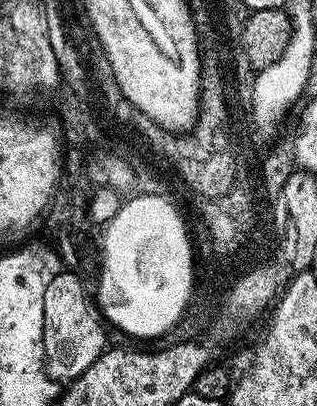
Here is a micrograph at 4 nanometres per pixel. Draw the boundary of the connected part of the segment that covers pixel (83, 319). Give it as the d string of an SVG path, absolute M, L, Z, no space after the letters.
M79 292L74 299L53 299L52 294L46 293L43 297L43 345L45 370L51 378L58 381L77 379L98 359L107 347L101 323L102 316L93 303L89 304L87 292Z

